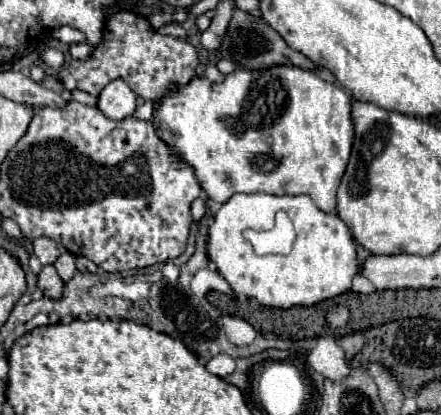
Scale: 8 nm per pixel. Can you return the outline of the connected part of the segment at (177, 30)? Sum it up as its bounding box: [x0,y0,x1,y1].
[157,22,187,38]

